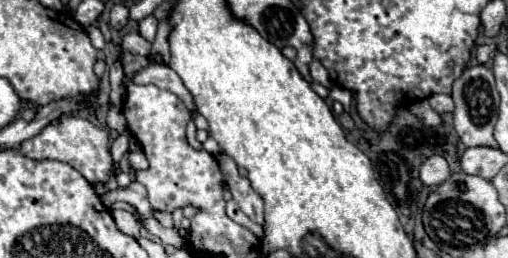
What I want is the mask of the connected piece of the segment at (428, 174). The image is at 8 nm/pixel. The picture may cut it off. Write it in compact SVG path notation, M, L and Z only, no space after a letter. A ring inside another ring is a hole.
M432 155L428 161L422 163L420 167L420 181L428 187L434 187L434 185L440 185L444 183L444 179L448 179L450 175L450 169L448 169L448 163L444 157L440 155Z

